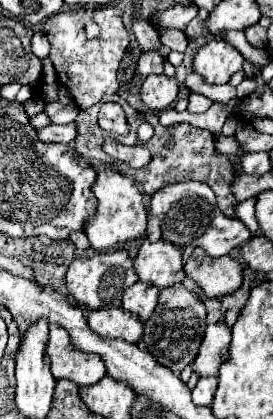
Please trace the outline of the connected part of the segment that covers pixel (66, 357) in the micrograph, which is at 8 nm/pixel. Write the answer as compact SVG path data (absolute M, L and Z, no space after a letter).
M50 326L46 354L50 358L50 372L56 380L72 380L82 388L96 384L104 376L104 362L98 356L76 352L60 326Z

